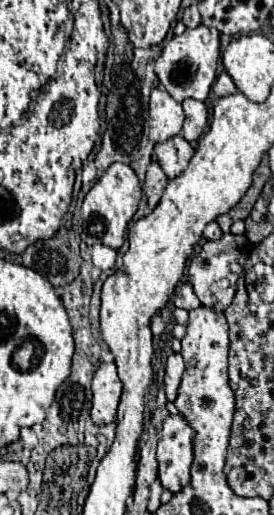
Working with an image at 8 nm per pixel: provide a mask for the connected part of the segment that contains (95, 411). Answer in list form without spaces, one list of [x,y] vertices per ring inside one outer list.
[[[102,363],[92,379],[92,421],[96,425],[112,423],[116,419],[118,401],[122,395],[122,383],[114,363]]]

